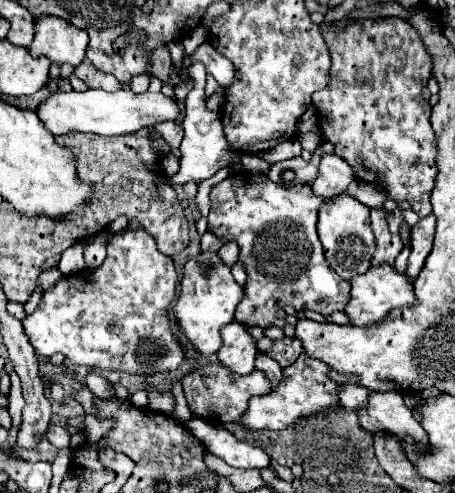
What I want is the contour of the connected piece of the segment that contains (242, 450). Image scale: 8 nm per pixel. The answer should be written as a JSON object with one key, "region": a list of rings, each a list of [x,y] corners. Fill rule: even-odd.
{"region":[[[194,415],[186,423],[186,427],[192,431],[192,435],[196,435],[204,443],[208,453],[224,459],[232,467],[264,469],[270,465],[270,457],[260,447],[236,439],[230,431],[226,431],[220,425],[212,425],[206,419]]]}

